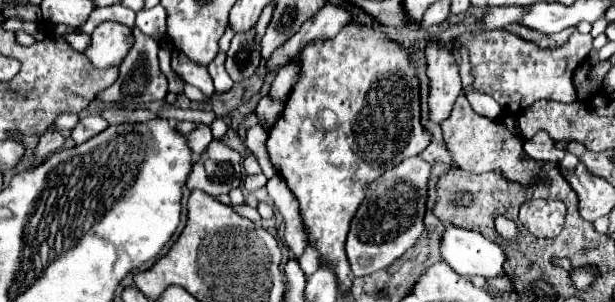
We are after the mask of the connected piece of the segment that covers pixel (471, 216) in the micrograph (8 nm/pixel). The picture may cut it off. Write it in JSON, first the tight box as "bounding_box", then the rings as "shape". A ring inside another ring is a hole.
{"bounding_box":[433,171,523,239],"shape":[[[463,171],[461,173],[445,173],[441,179],[439,179],[439,201],[437,201],[437,207],[433,209],[435,217],[447,225],[455,225],[455,227],[461,227],[461,229],[469,229],[469,231],[477,231],[489,239],[501,239],[495,231],[495,219],[499,215],[511,219],[511,221],[519,221],[517,219],[517,213],[519,213],[519,207],[523,205],[523,187],[515,185],[515,183],[507,183],[503,181],[497,171],[491,171],[491,173],[481,173],[481,175],[473,175],[469,171]],[[463,191],[469,191],[473,195],[471,199],[471,205],[463,205],[461,203],[461,193]]]}

